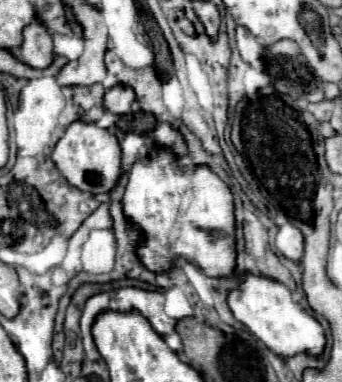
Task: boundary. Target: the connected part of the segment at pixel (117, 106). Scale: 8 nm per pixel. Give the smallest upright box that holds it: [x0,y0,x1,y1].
[104,85,136,115]

